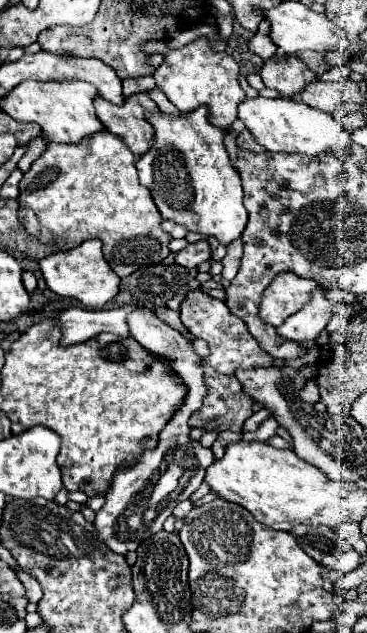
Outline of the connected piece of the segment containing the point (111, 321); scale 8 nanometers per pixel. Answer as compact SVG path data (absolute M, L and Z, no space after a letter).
M126 305L120 309L96 310L82 309L82 307L70 307L56 315L56 321L60 323L62 331L62 345L76 345L84 343L100 333L112 333L120 337L129 337L130 331L126 325L128 313L134 309L134 305Z

